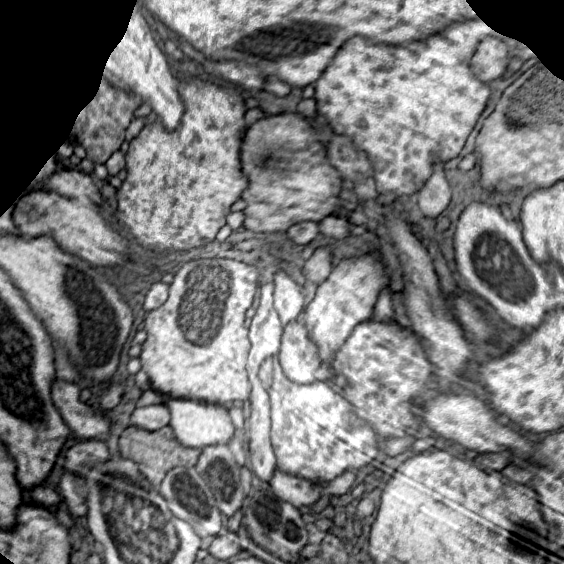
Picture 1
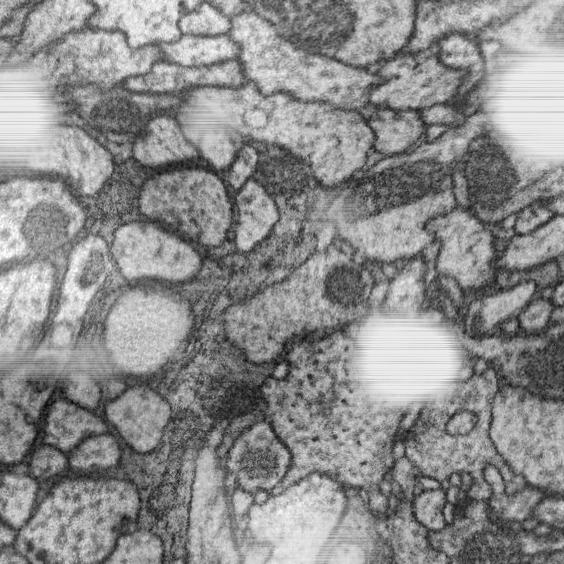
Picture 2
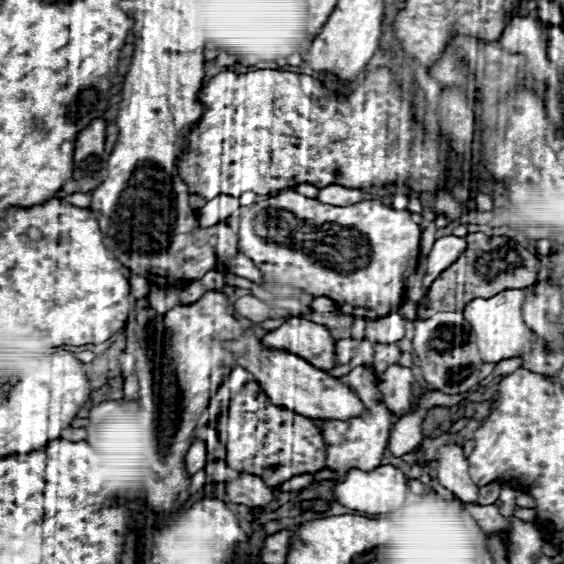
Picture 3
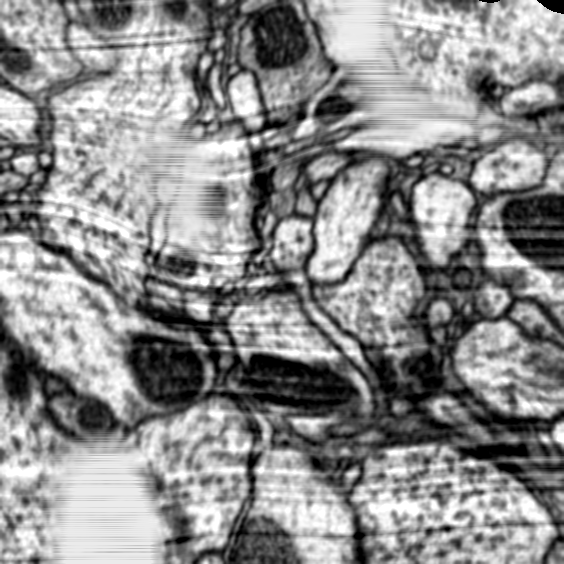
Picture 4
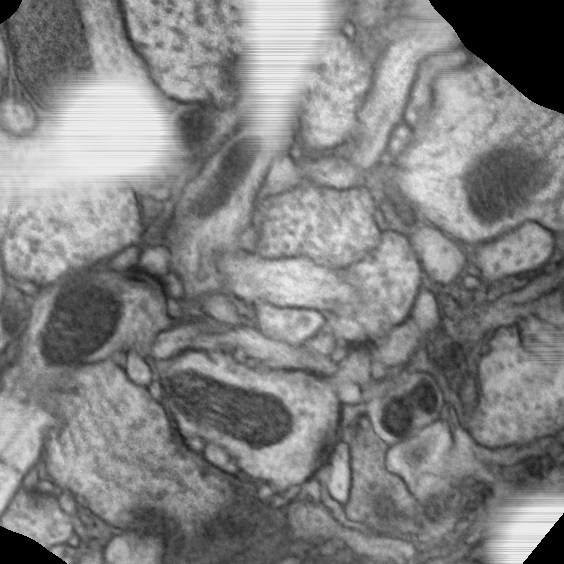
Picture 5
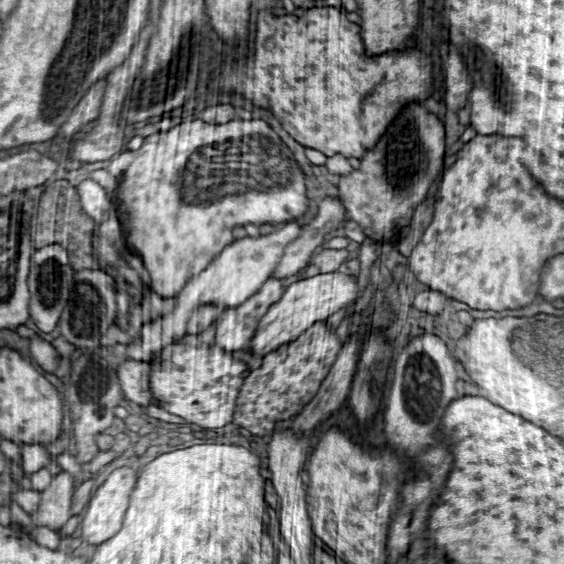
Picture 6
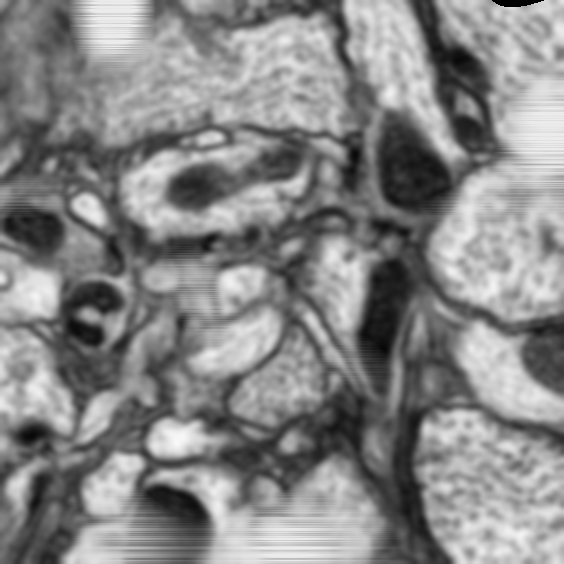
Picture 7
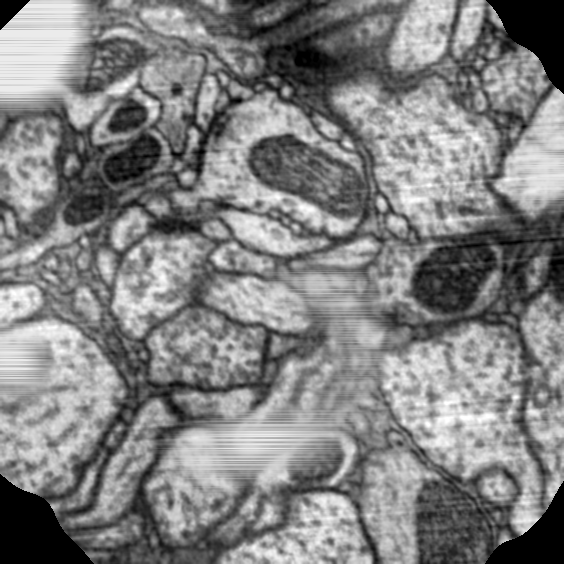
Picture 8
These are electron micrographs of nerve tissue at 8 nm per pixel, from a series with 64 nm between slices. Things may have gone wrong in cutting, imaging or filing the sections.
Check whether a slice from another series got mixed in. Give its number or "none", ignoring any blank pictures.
2

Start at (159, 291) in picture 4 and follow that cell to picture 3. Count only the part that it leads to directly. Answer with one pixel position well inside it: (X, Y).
(223, 240)

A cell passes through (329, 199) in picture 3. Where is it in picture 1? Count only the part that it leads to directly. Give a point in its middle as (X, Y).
(156, 297)

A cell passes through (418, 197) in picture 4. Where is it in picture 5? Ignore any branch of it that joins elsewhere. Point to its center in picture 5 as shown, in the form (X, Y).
(443, 260)

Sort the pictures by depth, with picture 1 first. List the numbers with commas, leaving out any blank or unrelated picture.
1, 6, 8, 5, 3, 7, 4

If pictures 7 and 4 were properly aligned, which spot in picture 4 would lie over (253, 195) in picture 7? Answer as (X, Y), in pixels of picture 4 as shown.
(215, 251)

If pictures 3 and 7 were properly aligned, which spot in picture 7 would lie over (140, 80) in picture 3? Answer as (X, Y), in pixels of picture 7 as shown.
(410, 31)

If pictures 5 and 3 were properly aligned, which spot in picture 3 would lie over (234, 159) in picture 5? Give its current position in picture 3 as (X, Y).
(158, 431)

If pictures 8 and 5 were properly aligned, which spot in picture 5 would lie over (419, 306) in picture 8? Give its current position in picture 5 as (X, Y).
(109, 291)

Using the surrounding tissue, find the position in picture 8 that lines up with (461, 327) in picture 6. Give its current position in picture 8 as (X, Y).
(390, 447)

